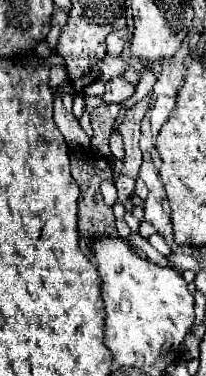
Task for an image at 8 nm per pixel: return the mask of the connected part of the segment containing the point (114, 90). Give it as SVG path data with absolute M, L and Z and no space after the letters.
M111 78L105 84L103 100L105 102L121 102L121 100L131 98L133 94L135 94L135 86L131 82L127 82L125 78Z

